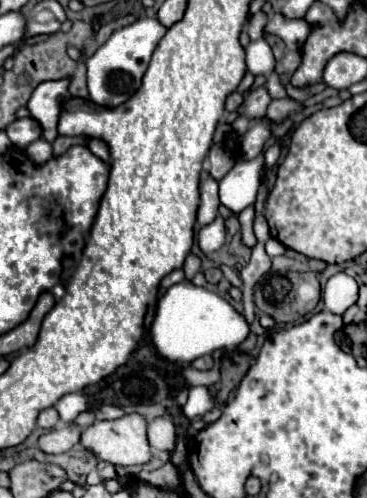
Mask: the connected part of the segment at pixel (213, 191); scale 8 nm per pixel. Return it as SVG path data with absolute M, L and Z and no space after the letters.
M207 178L201 186L201 202L199 202L199 210L197 210L197 222L203 226L203 224L209 224L211 220L215 220L217 208L219 208L217 182L213 178Z

